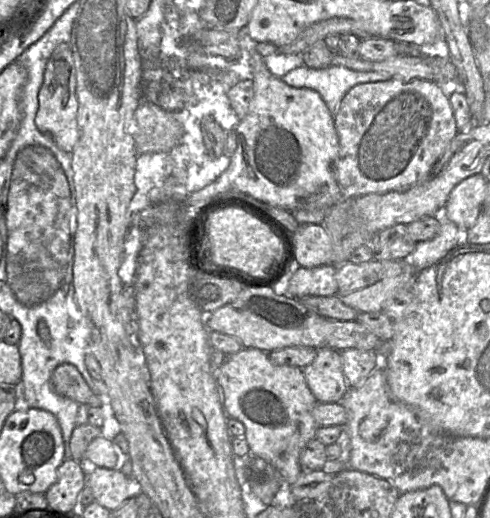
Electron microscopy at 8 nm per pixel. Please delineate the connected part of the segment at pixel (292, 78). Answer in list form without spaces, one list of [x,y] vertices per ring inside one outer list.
[[[332,64],[324,69],[300,66],[285,74],[281,79],[289,86],[317,91],[334,116],[341,100],[352,87],[360,83],[386,81],[391,78],[393,77],[387,73],[357,71]]]

